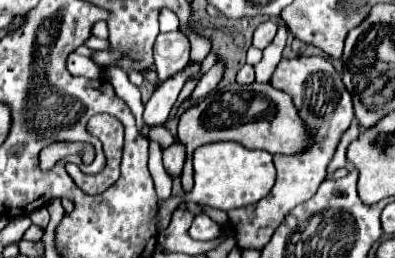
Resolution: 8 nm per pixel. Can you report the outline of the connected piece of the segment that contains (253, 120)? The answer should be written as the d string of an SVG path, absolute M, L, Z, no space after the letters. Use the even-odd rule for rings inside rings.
M230 84L218 90L212 98L188 108L180 118L180 142L186 146L187 157L182 170L181 183L185 193L193 188L192 154L198 146L222 140L234 140L246 148L260 148L270 154L300 154L312 146L312 134L300 118L292 98L286 92L272 88L270 84ZM244 114L244 116L242 116Z

